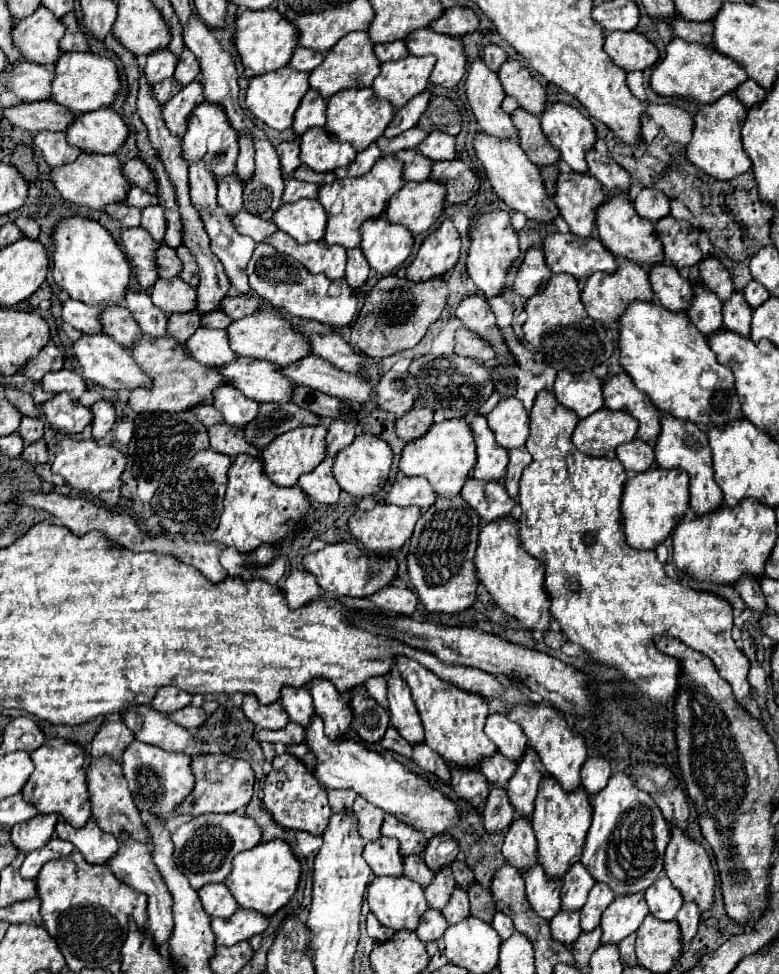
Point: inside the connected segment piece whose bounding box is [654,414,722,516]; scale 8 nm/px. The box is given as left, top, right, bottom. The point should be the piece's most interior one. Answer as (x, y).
(682, 445)

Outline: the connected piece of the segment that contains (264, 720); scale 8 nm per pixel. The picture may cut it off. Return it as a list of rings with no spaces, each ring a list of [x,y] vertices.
[[[252,694],[244,696],[242,710],[248,716],[248,720],[254,722],[258,728],[280,730],[280,728],[284,728],[290,722],[290,718],[288,718],[288,714],[286,714],[286,710],[282,708],[280,702],[262,706],[262,704],[258,704],[258,700]]]

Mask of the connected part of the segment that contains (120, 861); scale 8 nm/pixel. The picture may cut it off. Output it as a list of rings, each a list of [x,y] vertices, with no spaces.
[[[118,840],[118,844],[120,844],[120,852],[118,852],[118,858],[114,858],[114,862],[110,862],[110,870],[116,874],[118,880],[122,880],[124,884],[128,884],[148,896],[148,932],[154,940],[154,946],[162,948],[168,942],[168,938],[172,936],[172,928],[174,928],[172,894],[168,890],[168,886],[164,884],[164,878],[160,876],[158,868],[154,866],[148,846],[134,842],[134,840]]]

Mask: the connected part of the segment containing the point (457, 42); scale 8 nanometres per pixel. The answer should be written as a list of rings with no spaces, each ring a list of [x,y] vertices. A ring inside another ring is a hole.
[[[422,28],[406,36],[410,54],[434,54],[438,58],[432,82],[444,88],[454,88],[466,72],[466,52],[460,38],[438,34],[432,28]]]

